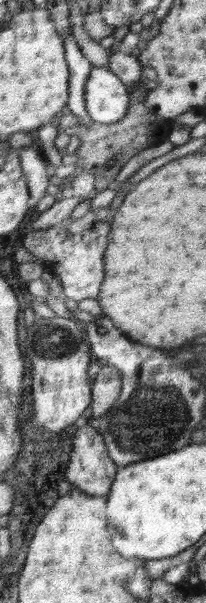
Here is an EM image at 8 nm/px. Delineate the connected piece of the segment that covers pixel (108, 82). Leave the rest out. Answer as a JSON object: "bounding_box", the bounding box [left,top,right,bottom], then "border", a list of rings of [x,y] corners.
{"bounding_box":[86,67,130,125],"border":[[[92,67],[86,81],[86,110],[94,124],[115,125],[130,107],[130,95],[121,80],[106,67]]]}

